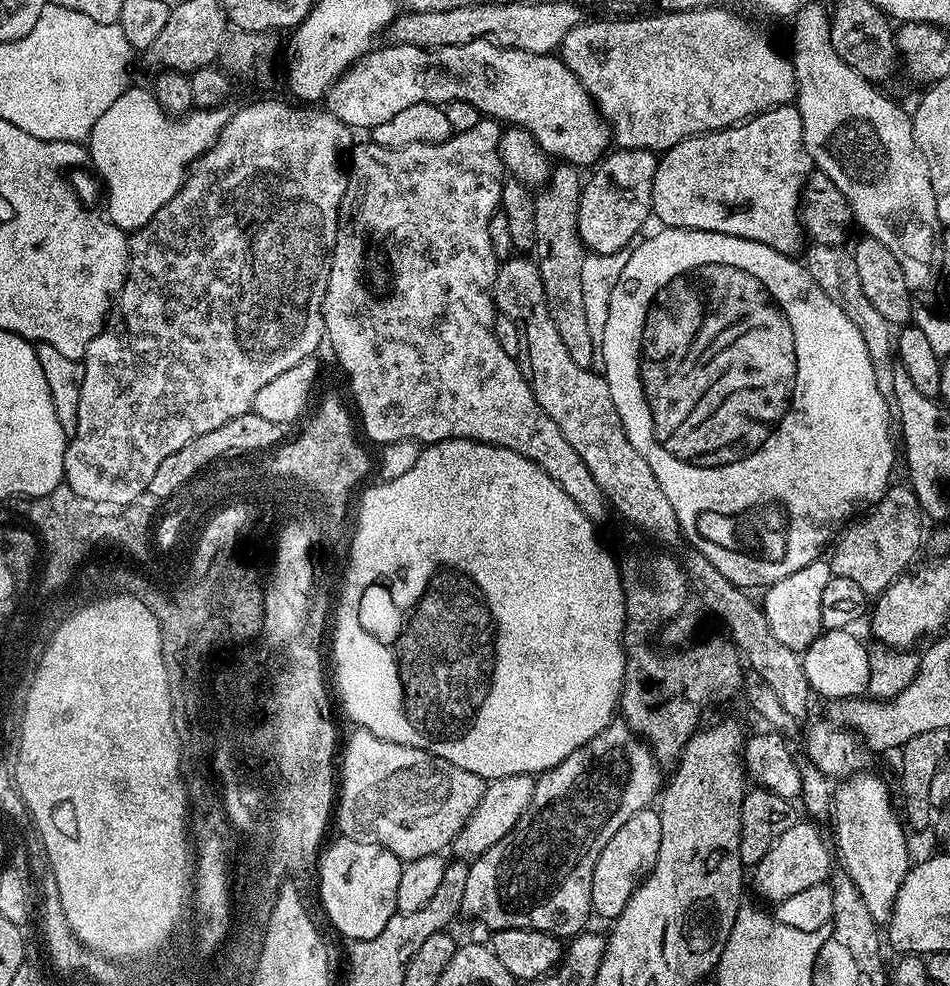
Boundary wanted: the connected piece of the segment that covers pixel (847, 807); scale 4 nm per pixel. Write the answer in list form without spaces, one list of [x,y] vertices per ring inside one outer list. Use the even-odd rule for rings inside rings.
[[[872,776],[869,780],[858,780],[859,778],[853,779],[852,792],[840,792],[837,791],[834,796],[834,820],[836,816],[836,840],[834,836],[834,848],[838,853],[838,860],[842,863],[842,871],[846,874],[850,874],[850,878],[854,882],[854,886],[858,886],[858,894],[862,894],[862,902],[866,902],[866,910],[870,910],[870,914],[876,919],[877,922],[886,922],[892,917],[892,903],[894,898],[898,894],[898,890],[902,886],[904,881],[904,875],[907,874],[910,867],[910,859],[908,860],[908,840],[904,837],[906,833],[905,825],[902,823],[901,813],[892,805],[892,796],[888,793],[888,788],[879,780],[878,777]]]

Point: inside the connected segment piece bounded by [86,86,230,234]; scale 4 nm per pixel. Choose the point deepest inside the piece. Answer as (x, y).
(143, 154)

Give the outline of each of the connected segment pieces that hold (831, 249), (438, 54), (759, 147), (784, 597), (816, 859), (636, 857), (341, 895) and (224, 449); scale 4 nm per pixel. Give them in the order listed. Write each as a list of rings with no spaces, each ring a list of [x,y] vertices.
[[[813,243],[803,253],[802,263],[808,269],[810,278],[814,278],[814,282],[818,282],[818,286],[822,286],[822,294],[826,294],[826,298],[838,302],[838,306],[842,306],[842,310],[846,310],[846,318],[850,318],[850,322],[854,322],[854,326],[858,326],[858,330],[862,334],[862,342],[866,342],[866,350],[870,354],[870,362],[874,366],[874,378],[878,378],[878,390],[882,390],[885,394],[891,393],[894,382],[892,373],[894,328],[893,325],[886,322],[886,318],[882,318],[882,314],[878,314],[878,310],[874,310],[874,305],[866,299],[858,278],[858,266],[854,266],[851,251],[838,244]]]
[[[491,40],[429,49],[394,43],[387,47],[369,52],[328,89],[327,111],[353,130],[382,126],[382,122],[390,122],[394,114],[409,106],[443,106],[457,100],[470,102],[470,106],[497,122],[525,128],[534,134],[549,158],[565,164],[595,166],[609,151],[607,120],[559,55],[530,54],[526,50],[504,48]]]
[[[795,103],[779,104],[742,124],[686,138],[663,153],[654,174],[652,211],[655,219],[660,219],[659,223],[666,228],[721,232],[762,242],[783,256],[795,257],[806,248],[806,233],[800,222],[800,191],[813,170],[812,159],[804,149],[802,114]]]
[[[821,558],[810,562],[810,566],[802,566],[795,574],[782,578],[782,582],[774,582],[763,589],[762,607],[766,626],[782,646],[790,646],[790,650],[803,654],[814,643],[822,631],[821,604],[822,593],[826,582],[832,577],[832,565]]]
[[[797,819],[792,823],[790,830],[786,830],[786,834],[782,834],[782,838],[770,846],[766,858],[754,865],[753,872],[756,873],[753,876],[751,873],[750,884],[756,887],[762,899],[779,902],[794,898],[794,894],[802,894],[802,890],[810,890],[810,886],[818,886],[831,877],[834,871],[834,852],[829,837],[827,840],[820,833],[819,823],[804,820]]]
[[[649,806],[630,814],[626,822],[606,842],[598,862],[594,862],[594,878],[590,882],[590,902],[593,913],[605,922],[611,922],[622,914],[626,902],[640,885],[640,881],[651,872],[658,858],[658,846],[662,846],[662,818],[655,807]]]
[[[339,838],[323,849],[320,860],[320,904],[328,920],[348,942],[369,940],[382,934],[386,922],[398,911],[398,881],[404,864],[381,844]]]
[[[247,412],[238,418],[230,418],[218,430],[210,430],[210,434],[202,434],[202,438],[194,438],[194,442],[186,442],[182,450],[174,450],[170,458],[162,461],[162,466],[158,466],[154,478],[150,478],[148,491],[153,492],[157,501],[164,502],[167,496],[172,496],[181,491],[180,482],[187,479],[196,468],[203,468],[208,462],[214,462],[221,458],[227,457],[228,452],[260,452],[267,453],[275,449],[277,445],[285,439],[285,429],[278,422],[269,422],[267,418],[262,418],[262,414],[257,412]]]

